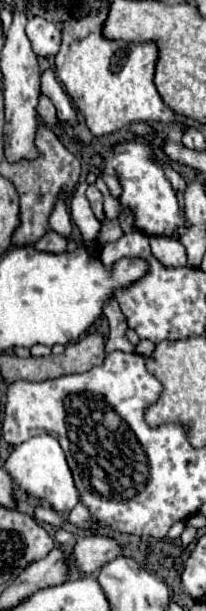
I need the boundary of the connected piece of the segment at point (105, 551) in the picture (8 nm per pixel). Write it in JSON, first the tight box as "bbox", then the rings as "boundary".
{"bbox":[69,535,123,573],"boundary":[[[93,535],[93,537],[77,539],[69,559],[79,569],[79,573],[95,573],[107,561],[115,559],[119,553],[123,553],[123,547],[113,537]]]}

